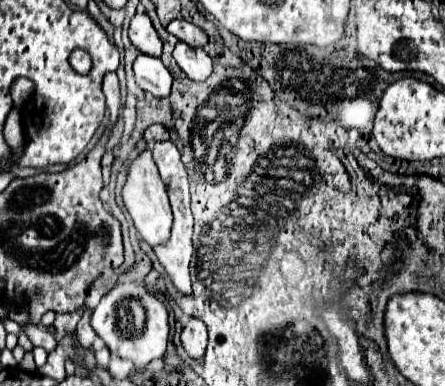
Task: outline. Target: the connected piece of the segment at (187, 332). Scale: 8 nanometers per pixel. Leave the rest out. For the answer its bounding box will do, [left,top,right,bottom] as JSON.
[181,317,207,359]

